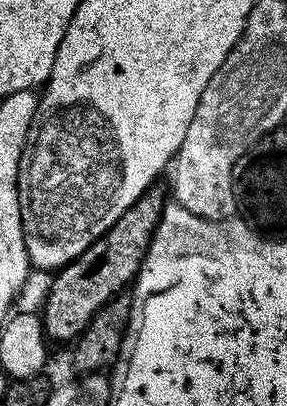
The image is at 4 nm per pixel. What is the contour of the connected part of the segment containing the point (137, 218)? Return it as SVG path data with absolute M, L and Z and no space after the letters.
M160 186L147 189L94 244L79 254L79 258L54 275L57 277L49 284L49 297L43 311L43 327L50 341L76 341L96 313L110 303L108 300L133 284L166 203L167 197Z

